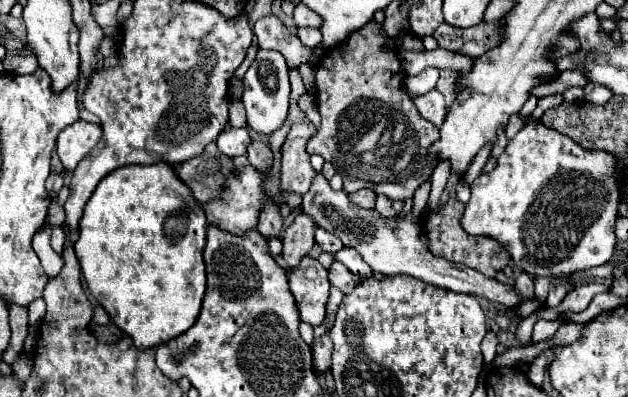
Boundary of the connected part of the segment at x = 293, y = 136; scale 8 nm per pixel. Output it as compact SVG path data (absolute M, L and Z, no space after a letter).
M295 122L285 138L285 144L281 148L283 152L281 188L285 192L305 194L311 186L313 176L317 174L305 150L305 144L313 134L315 134L315 126L311 122Z

